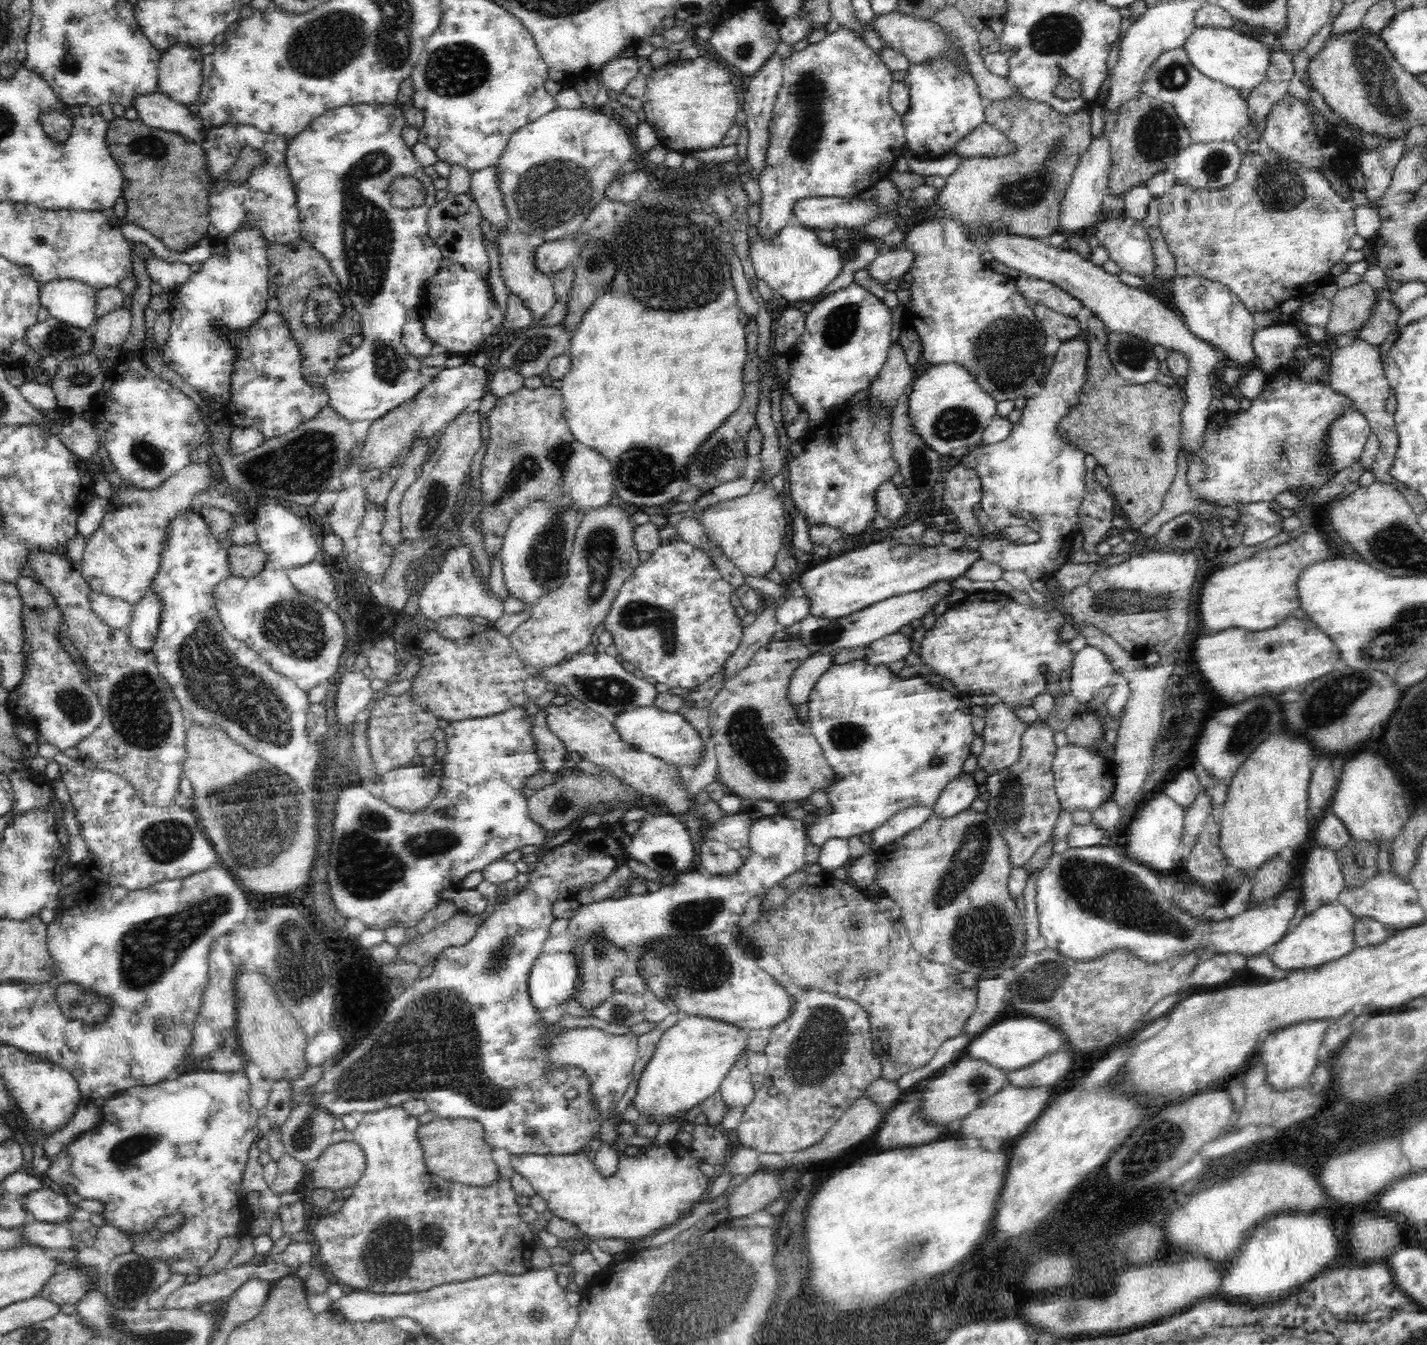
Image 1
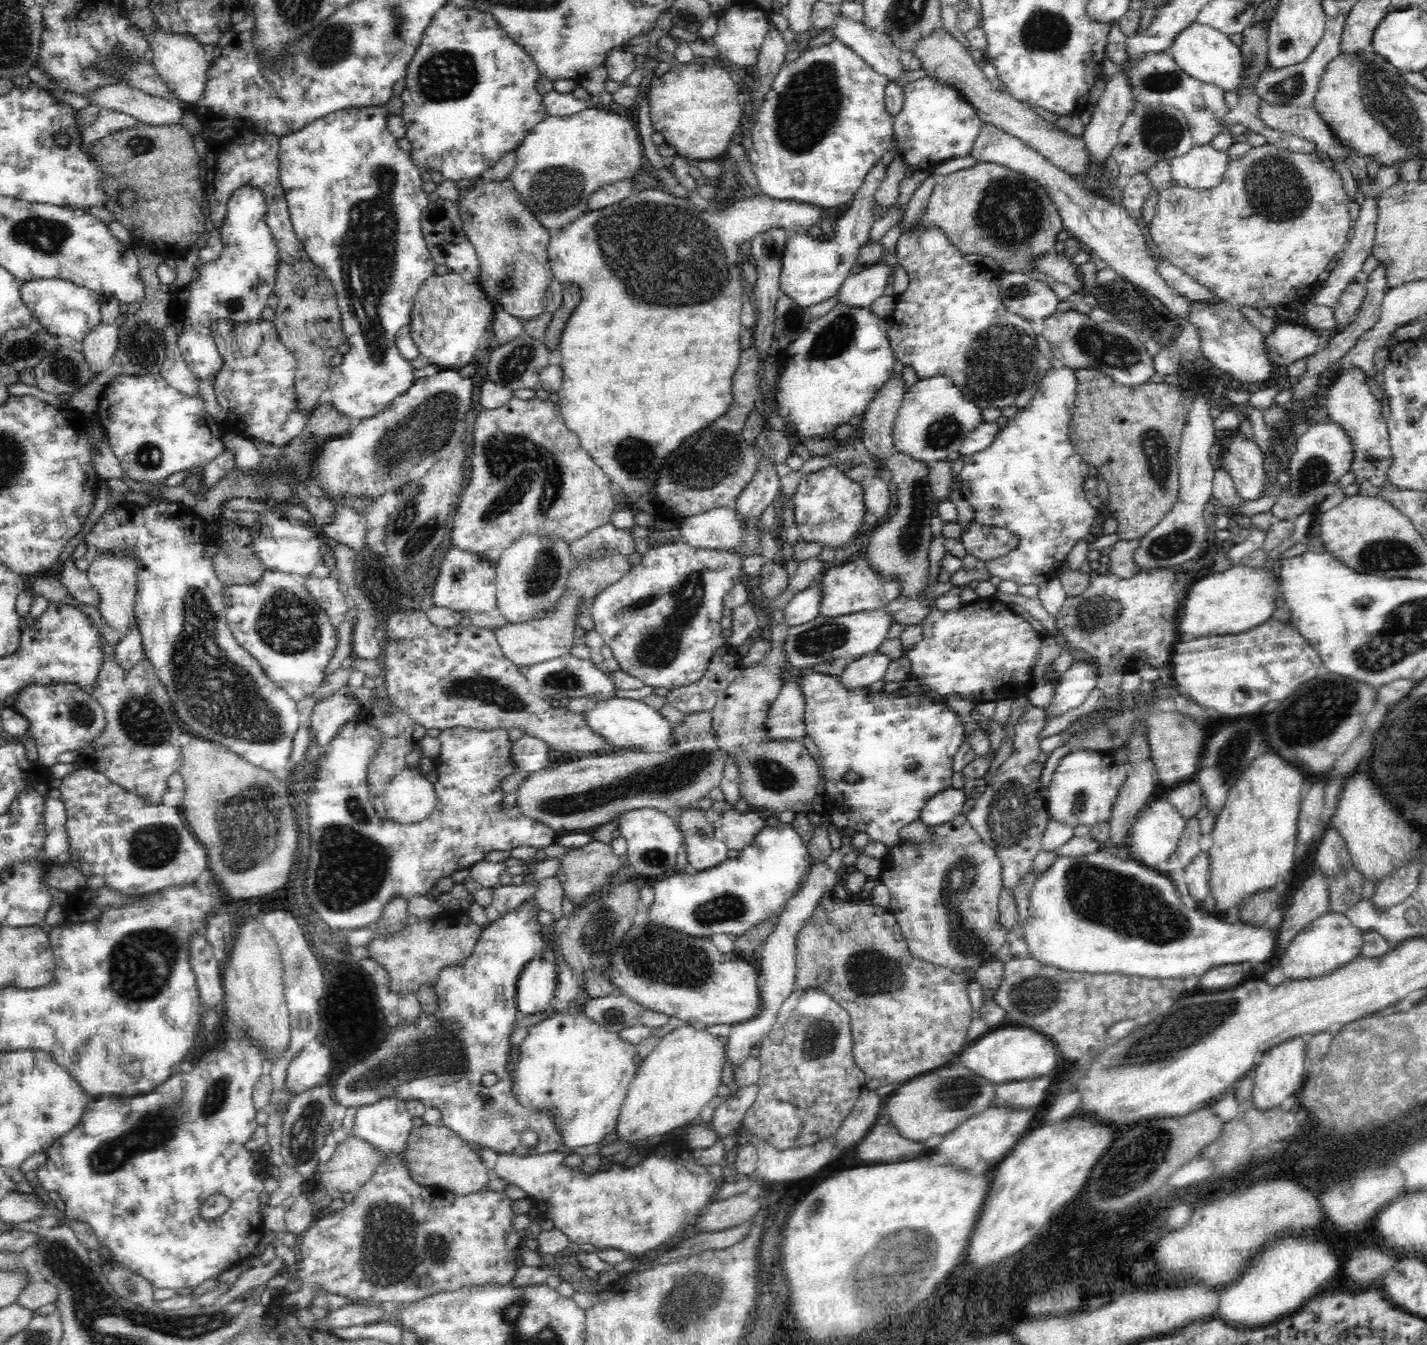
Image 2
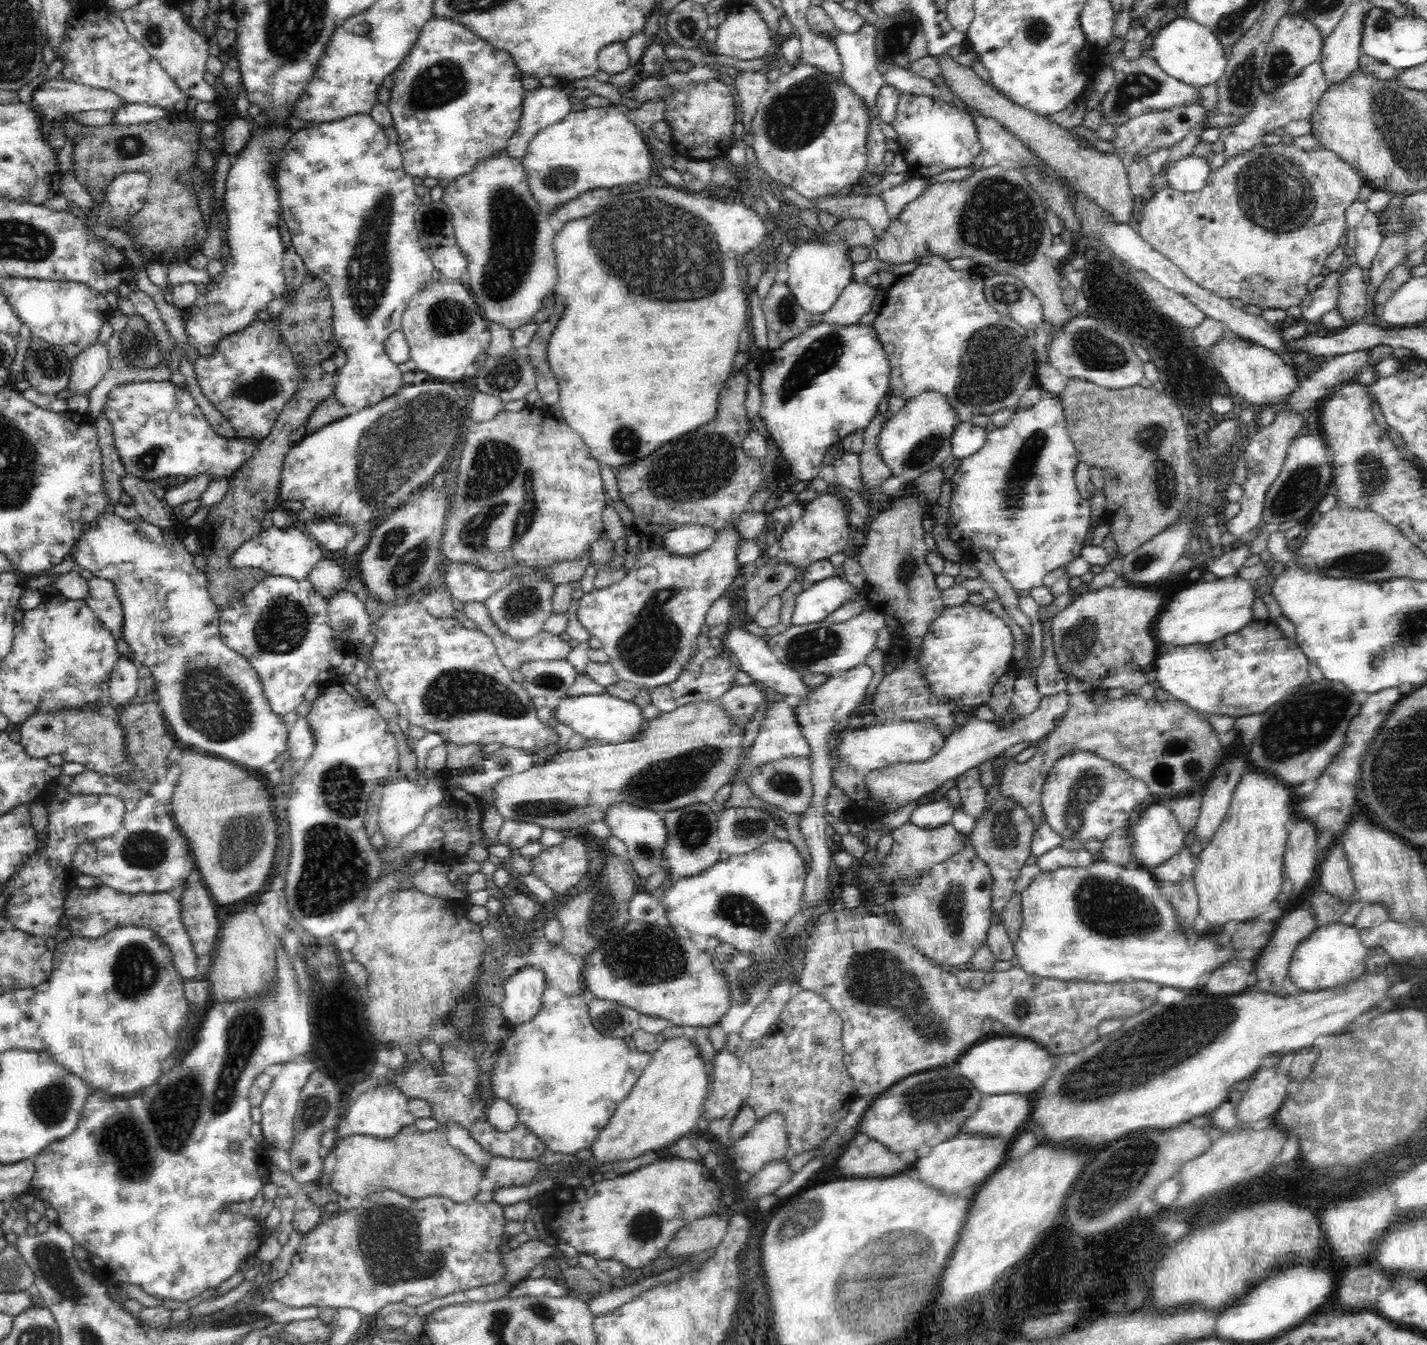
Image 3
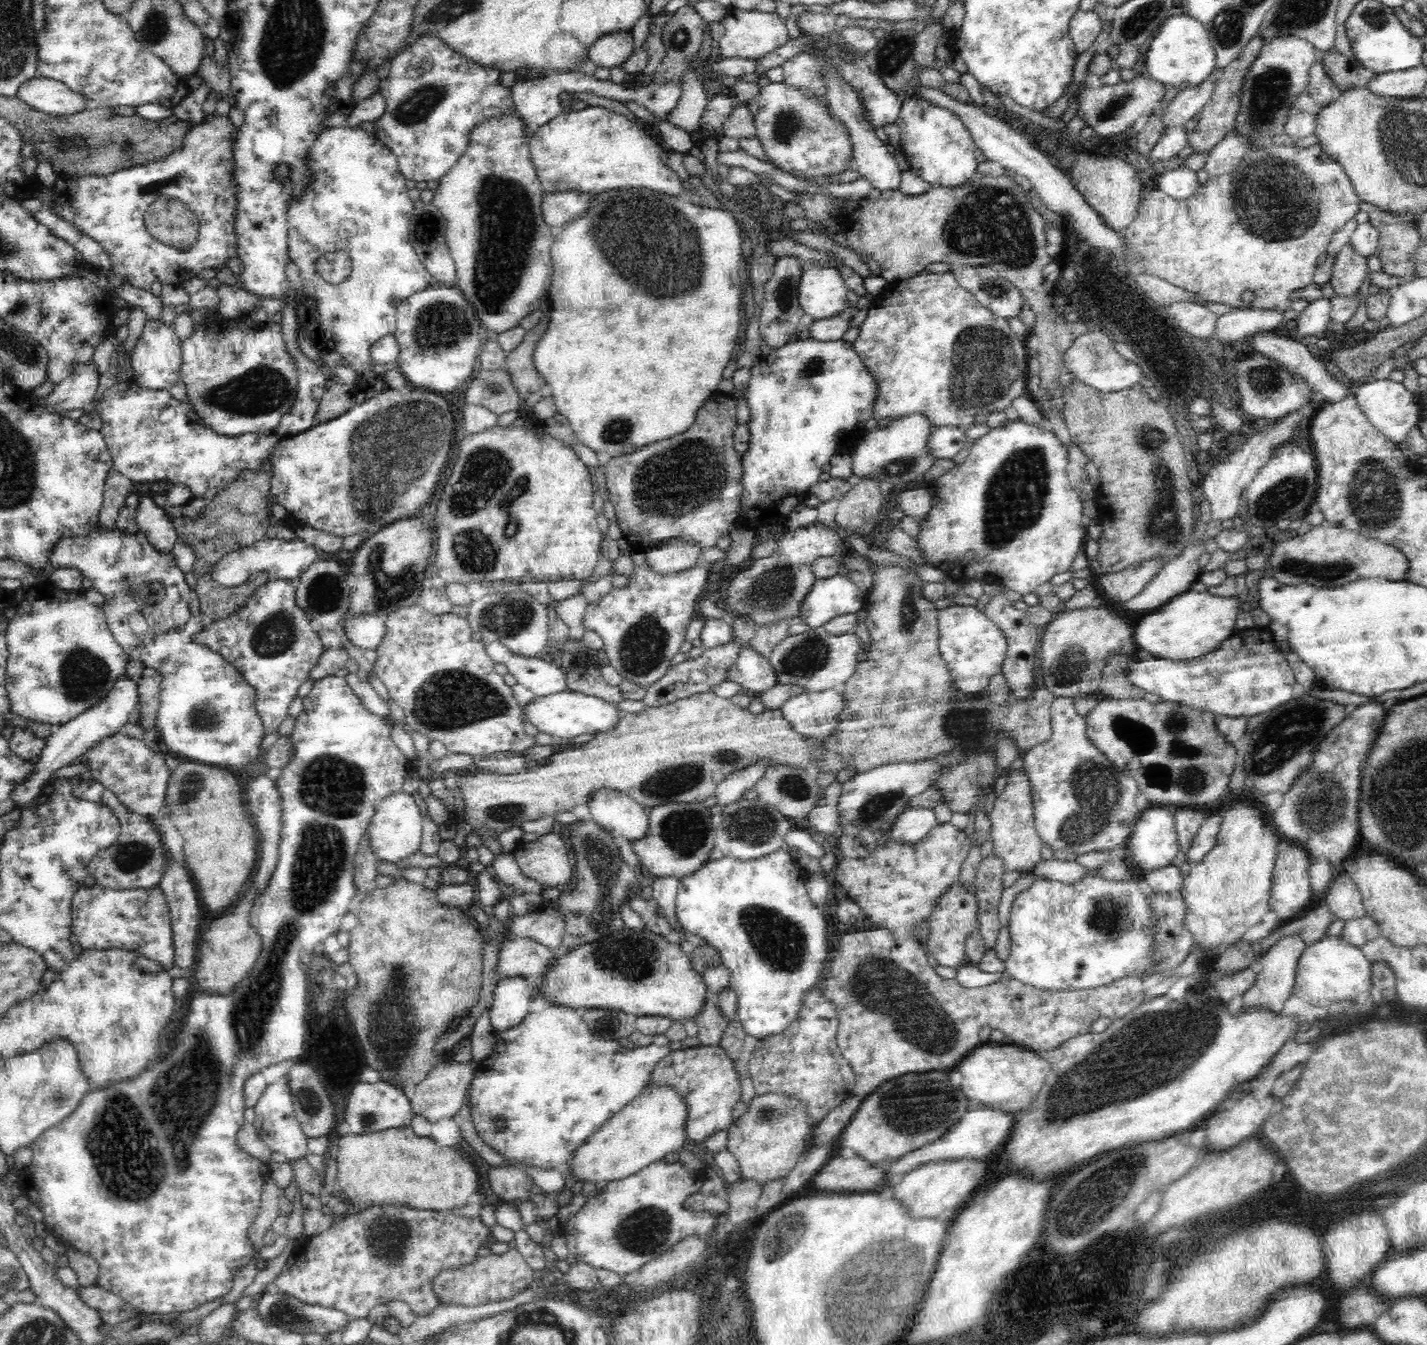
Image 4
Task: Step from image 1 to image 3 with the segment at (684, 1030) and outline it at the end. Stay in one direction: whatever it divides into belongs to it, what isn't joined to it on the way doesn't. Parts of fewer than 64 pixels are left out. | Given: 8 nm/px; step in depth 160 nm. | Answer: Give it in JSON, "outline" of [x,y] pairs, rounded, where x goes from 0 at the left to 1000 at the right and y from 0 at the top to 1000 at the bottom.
{"outline":[[[467,772],[456,783],[450,800],[447,800],[441,813],[433,821],[419,848],[413,854],[414,859],[420,865],[436,864],[467,854],[478,845],[486,844],[496,809],[495,792],[486,772]]]}

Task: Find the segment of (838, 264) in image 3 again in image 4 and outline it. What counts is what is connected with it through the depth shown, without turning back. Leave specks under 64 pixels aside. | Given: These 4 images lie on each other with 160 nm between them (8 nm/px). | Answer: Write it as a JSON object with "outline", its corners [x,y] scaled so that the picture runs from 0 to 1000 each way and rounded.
{"outline":[[[563,195],[559,213],[560,226],[570,239],[584,236],[594,229],[595,214],[590,208],[587,199],[573,199]]]}

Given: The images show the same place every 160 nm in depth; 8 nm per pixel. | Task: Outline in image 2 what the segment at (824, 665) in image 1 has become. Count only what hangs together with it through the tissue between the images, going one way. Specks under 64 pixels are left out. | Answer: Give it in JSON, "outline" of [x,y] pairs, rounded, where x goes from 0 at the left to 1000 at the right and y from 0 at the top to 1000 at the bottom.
{"outline":[[[554,497],[544,517],[540,524],[536,541],[539,543],[540,550],[563,550],[564,520],[560,511],[560,504],[565,498]]]}

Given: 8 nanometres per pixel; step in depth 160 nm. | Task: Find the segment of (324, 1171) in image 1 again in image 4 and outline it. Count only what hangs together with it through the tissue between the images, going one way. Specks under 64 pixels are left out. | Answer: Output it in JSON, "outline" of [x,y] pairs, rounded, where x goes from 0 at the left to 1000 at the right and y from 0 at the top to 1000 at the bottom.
{"outline":[[[288,837],[240,845],[233,858],[236,864],[236,879],[240,885],[240,891],[245,891],[248,896],[287,895],[287,898],[303,898],[311,901],[327,897],[328,891],[332,886],[336,886],[335,871],[327,861],[325,855],[308,852],[301,845],[293,845]]]}

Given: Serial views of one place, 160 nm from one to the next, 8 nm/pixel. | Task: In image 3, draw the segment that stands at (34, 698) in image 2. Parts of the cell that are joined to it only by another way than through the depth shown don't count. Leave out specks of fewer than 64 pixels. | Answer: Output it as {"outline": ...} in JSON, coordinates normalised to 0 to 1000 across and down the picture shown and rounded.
{"outline":[[[63,524],[56,526],[41,526],[32,529],[25,526],[14,540],[14,555],[24,564],[32,564],[35,561],[42,561],[46,567],[58,568],[60,572],[71,574],[83,579],[92,574],[86,553],[85,541],[74,529]]]}

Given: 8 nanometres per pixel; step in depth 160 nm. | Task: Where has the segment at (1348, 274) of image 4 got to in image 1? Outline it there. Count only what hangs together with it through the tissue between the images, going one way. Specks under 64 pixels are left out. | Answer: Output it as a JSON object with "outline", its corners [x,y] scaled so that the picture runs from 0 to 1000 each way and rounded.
{"outline":[[[954,209],[938,215],[933,223],[930,247],[938,249],[953,245],[960,234],[963,225],[963,213],[958,210]]]}

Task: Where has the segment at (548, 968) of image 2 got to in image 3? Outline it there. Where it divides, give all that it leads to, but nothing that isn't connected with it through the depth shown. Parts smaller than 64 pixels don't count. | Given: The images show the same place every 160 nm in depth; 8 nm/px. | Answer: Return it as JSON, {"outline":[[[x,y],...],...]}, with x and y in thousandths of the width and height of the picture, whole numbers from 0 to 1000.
{"outline":[[[366,719],[352,733],[351,750],[356,761],[364,762],[377,754],[382,742],[382,726],[379,721]]]}

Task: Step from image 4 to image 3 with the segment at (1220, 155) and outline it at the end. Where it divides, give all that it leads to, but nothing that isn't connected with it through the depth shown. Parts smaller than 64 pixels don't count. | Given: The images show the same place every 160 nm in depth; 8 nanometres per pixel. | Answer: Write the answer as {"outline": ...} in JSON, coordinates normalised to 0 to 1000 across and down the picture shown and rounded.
{"outline":[[[926,44],[914,49],[910,57],[904,58],[898,64],[893,65],[889,68],[883,68],[878,81],[871,86],[871,88],[865,94],[856,95],[854,104],[858,106],[858,116],[860,118],[868,114],[875,113],[884,106],[884,102],[893,98],[895,95],[901,94],[905,89],[919,87],[922,80],[924,79],[924,73],[929,68],[930,63],[926,50]]]}

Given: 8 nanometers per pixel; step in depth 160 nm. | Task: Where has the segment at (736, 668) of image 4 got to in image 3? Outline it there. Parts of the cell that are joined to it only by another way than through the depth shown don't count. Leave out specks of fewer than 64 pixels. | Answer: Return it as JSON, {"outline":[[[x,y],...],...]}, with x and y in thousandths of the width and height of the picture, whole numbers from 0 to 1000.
{"outline":[[[512,465],[505,474],[505,479],[513,483],[513,486],[519,492],[518,498],[523,500],[527,507],[533,509],[536,512],[542,512],[547,516],[559,517],[561,520],[564,520],[567,514],[572,514],[572,511],[570,509],[564,509],[563,502],[551,495],[551,494],[547,494],[539,483],[537,477],[534,474],[529,473],[522,468]]]}

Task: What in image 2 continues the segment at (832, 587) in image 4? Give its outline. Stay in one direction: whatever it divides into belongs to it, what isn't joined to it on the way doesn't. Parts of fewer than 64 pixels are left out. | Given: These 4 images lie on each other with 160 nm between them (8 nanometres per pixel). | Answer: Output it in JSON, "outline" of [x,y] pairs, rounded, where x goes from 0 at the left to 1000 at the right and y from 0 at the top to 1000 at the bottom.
{"outline":[[[573,436],[559,440],[549,452],[552,465],[559,465],[573,458],[575,445]]]}

